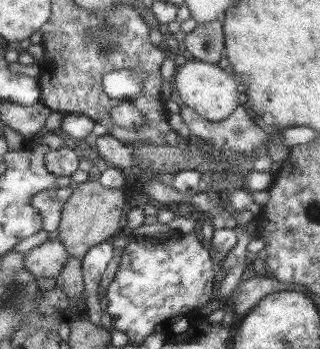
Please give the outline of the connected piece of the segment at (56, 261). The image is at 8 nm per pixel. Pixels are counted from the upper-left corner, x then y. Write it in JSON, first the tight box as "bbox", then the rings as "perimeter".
{"bbox":[24,240,67,278],"perimeter":[[[46,240],[24,255],[24,264],[35,278],[55,277],[67,258],[66,250],[60,241]]]}

